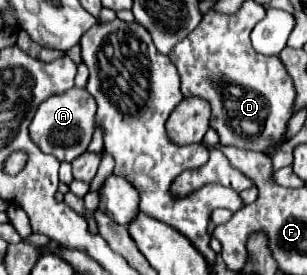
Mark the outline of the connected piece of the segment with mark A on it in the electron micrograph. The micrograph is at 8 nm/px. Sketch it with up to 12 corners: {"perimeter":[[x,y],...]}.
{"perimeter":[[71,88],[41,102],[31,140],[59,162],[81,156],[95,100]]}

